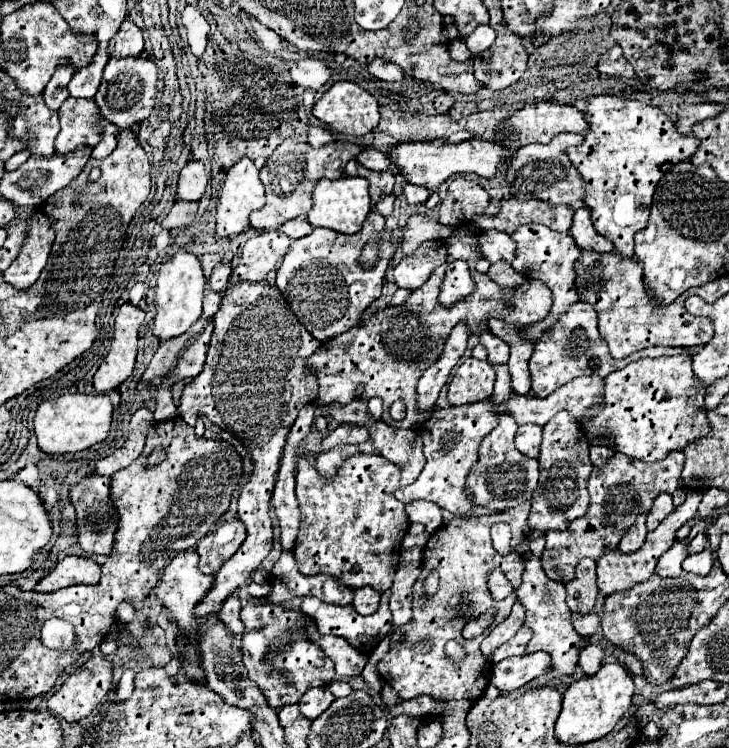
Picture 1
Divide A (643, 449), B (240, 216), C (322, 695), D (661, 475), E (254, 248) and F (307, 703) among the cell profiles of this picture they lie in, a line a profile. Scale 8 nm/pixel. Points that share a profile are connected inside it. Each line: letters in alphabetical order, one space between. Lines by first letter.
A
B
C F
D
E

